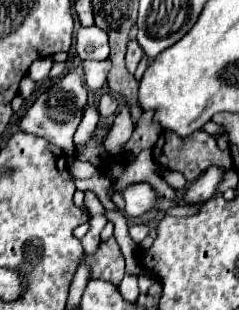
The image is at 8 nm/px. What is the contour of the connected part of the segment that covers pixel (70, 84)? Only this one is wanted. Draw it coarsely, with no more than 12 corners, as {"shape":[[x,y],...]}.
{"shape":[[69,72],[43,92],[21,130],[75,154],[87,88]]}

